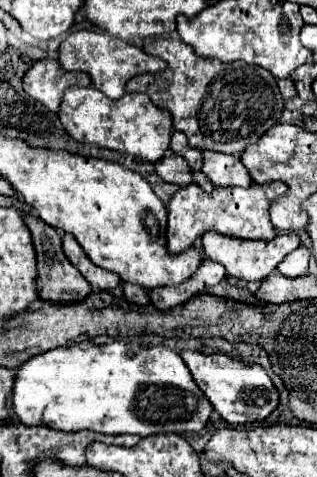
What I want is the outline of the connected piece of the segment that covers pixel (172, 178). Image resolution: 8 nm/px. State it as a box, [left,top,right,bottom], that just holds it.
[154,152,214,192]

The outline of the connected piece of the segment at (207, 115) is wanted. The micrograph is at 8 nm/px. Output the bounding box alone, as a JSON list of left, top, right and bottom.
[126,36,284,152]

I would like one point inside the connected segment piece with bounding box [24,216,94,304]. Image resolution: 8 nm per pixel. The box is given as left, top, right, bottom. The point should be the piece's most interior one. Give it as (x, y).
(58, 281)

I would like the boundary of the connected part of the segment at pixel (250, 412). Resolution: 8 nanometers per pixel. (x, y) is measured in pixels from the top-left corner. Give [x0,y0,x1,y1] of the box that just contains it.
[180,350,280,428]

